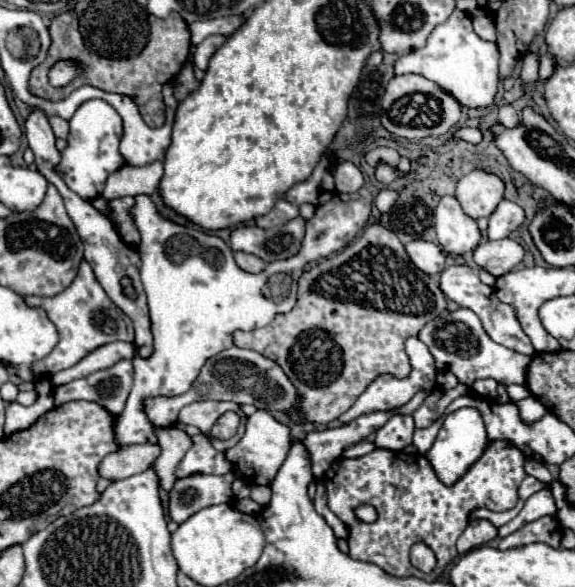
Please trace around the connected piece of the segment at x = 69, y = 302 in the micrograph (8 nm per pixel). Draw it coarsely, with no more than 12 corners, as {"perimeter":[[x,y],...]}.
{"perimeter":[[82,261],[54,297],[26,297],[60,333],[32,371],[50,377],[134,327]]}

